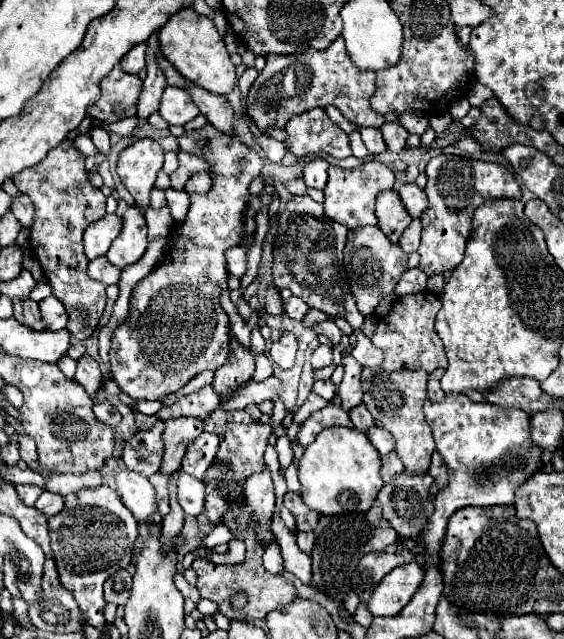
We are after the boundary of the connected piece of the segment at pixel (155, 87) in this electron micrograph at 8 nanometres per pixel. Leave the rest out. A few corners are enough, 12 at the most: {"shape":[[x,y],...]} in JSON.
{"shape":[[158,33],[146,41],[146,71],[138,117],[158,111],[166,75],[158,65]]}

